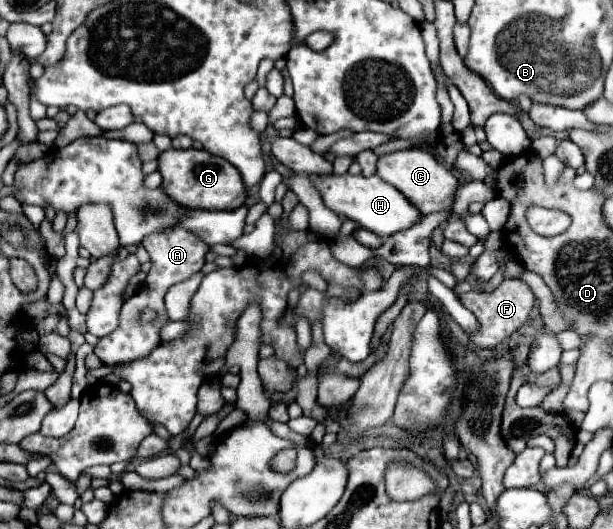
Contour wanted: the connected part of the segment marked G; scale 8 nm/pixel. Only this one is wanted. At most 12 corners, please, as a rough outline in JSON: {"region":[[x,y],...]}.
{"region":[[205,149],[159,155],[161,189],[191,209],[237,209],[239,169]]}

